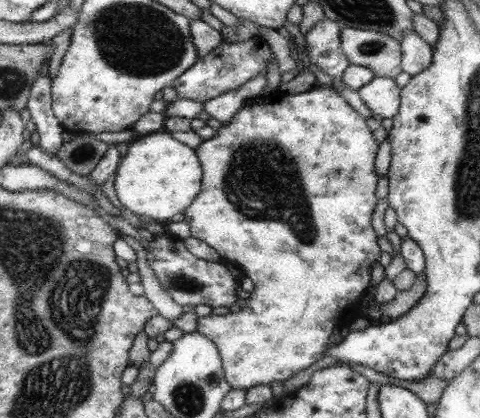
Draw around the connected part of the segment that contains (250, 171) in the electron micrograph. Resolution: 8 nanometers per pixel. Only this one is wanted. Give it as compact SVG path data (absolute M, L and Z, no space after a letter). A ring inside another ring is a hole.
M321 79L316 86L301 93L289 94L276 90L270 96L263 97L258 94L240 110L236 110L236 114L226 124L221 124L221 127L211 138L202 141L195 148L202 170L201 191L196 200L182 212L184 222L190 227L190 236L198 238L210 248L214 248L223 263L228 262L240 267L244 271L245 277L249 278L254 285L254 290L245 300L245 306L237 313L228 312L222 316L210 313L197 317L196 320L195 330L205 335L217 346L217 350L220 352L221 366L225 367L225 380L234 390L247 391L252 386L264 384L264 386L270 387L270 382L283 383L290 376L294 376L296 372L308 368L310 364L314 364L316 360L323 357L322 354L325 354L325 350L328 348L328 342L324 342L324 340L328 340L332 330L336 328L336 326L332 326L334 322L347 325L351 322L351 320L344 320L344 316L330 316L330 314L346 314L346 308L352 306L356 300L360 300L360 296L366 292L366 288L370 284L372 264L380 256L380 250L376 244L376 234L370 226L370 216L376 206L376 180L379 180L374 172L376 150L378 150L378 144L370 134L368 126L364 124L364 118L325 79ZM296 176L298 176L300 196L302 196L306 208L296 208Z

